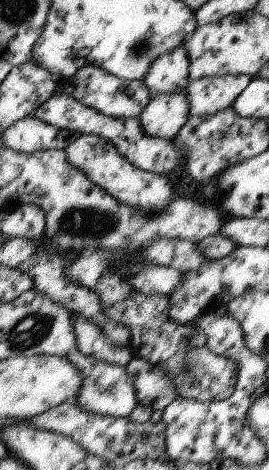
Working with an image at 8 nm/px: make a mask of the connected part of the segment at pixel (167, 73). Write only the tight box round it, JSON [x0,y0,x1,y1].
[143,46,190,97]

